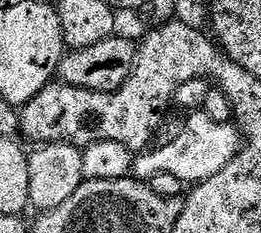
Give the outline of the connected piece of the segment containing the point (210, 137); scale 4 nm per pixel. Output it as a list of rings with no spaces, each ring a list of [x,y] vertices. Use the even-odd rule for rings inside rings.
[[[206,110],[190,112],[187,124],[179,131],[176,139],[168,141],[164,147],[147,149],[134,160],[133,175],[140,181],[151,181],[154,175],[168,175],[180,179],[186,185],[198,185],[209,177],[221,173],[229,161],[233,161],[241,149],[241,134],[234,122],[218,123],[206,115]]]

